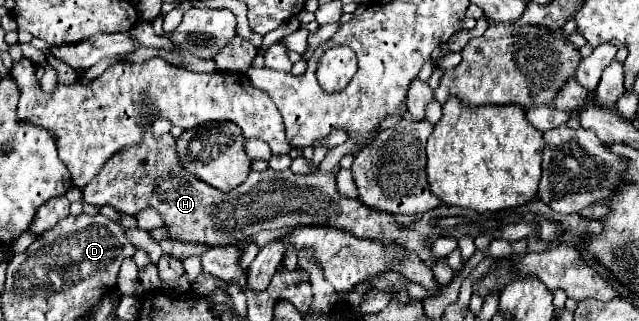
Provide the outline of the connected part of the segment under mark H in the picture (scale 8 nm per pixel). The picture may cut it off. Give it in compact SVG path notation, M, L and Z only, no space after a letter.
M147 115L143 119L141 143L115 153L115 157L101 167L97 177L85 185L83 201L99 207L111 205L127 215L137 215L139 211L151 207L163 217L171 239L193 243L201 241L209 247L233 245L265 229L283 229L291 225L335 225L339 229L347 229L359 239L365 237L375 241L403 243L429 267L435 261L435 257L429 255L431 245L427 245L419 233L405 231L389 213L367 209L363 203L359 203L359 199L341 197L335 189L335 177L331 173L317 171L311 175L297 175L291 169L267 169L261 173L251 171L239 189L229 193L213 189L185 169L185 165L179 161L175 137L171 133L153 137L153 121L155 119Z

